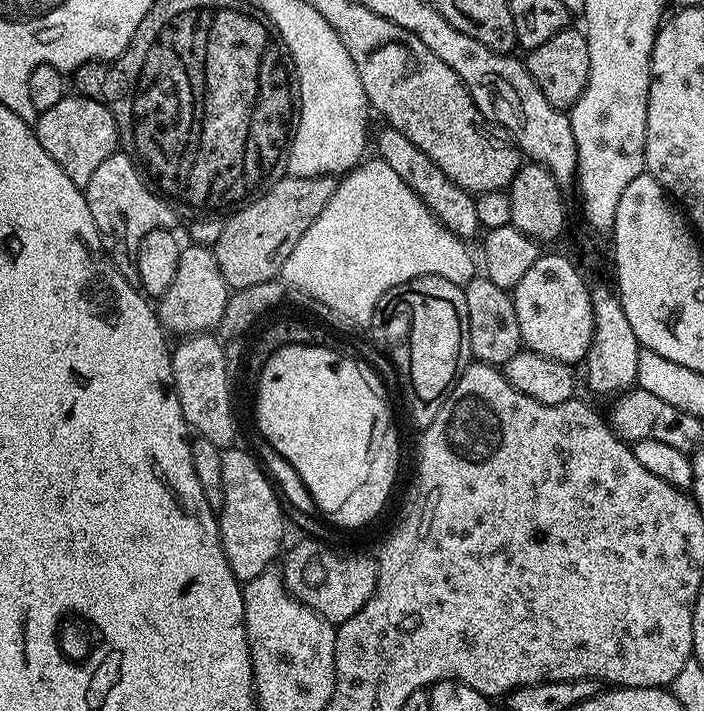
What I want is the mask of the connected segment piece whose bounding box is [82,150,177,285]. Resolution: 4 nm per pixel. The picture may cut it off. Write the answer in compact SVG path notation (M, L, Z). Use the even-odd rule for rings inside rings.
M117 150L110 158L106 158L106 162L102 162L102 166L98 166L98 170L94 170L90 182L82 189L90 206L90 214L94 218L94 226L98 230L101 242L104 243L104 251L108 253L109 260L120 271L122 278L126 278L126 282L131 285L135 285L138 281L138 246L142 246L142 238L146 238L150 230L159 228L172 230L177 227L176 212L171 208L173 205L159 191L153 190L150 184L148 189L147 183L149 184L149 181L142 175L135 159L127 152Z

